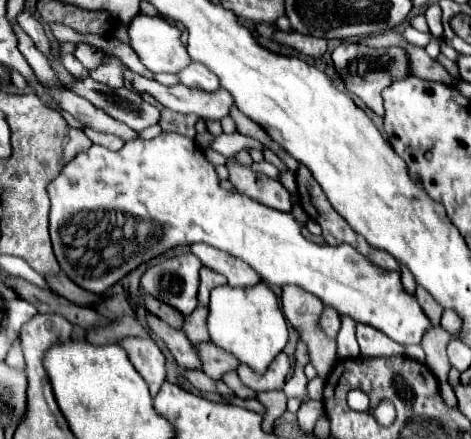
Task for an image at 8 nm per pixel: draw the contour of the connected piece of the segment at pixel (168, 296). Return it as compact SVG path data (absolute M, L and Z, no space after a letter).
M186 253L150 267L140 285L146 293L190 315L198 307L198 271L202 263L196 255Z

